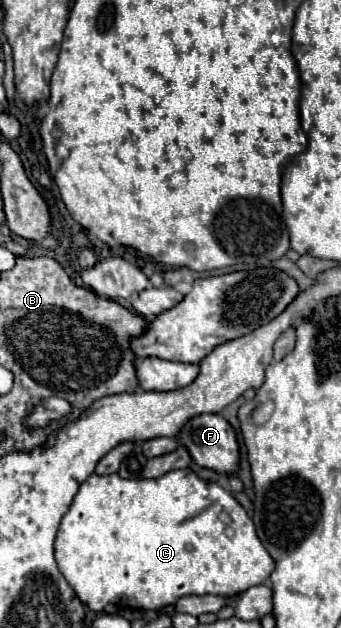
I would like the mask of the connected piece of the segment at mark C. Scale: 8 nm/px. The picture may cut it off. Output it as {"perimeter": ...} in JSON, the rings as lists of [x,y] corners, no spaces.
{"perimeter":[[[191,468],[185,470],[171,470],[159,478],[119,478],[119,474],[109,474],[109,476],[99,476],[99,474],[91,474],[81,486],[79,492],[73,498],[73,504],[69,508],[69,512],[63,516],[61,520],[61,528],[57,532],[55,538],[55,558],[59,564],[61,574],[65,576],[65,580],[69,582],[69,586],[75,590],[75,594],[79,596],[79,600],[95,610],[101,612],[107,604],[117,604],[117,606],[131,606],[135,610],[157,610],[161,606],[173,604],[183,596],[191,596],[191,594],[221,594],[221,596],[233,596],[237,592],[245,592],[251,586],[261,584],[263,580],[269,578],[269,574],[275,568],[273,558],[269,556],[269,552],[263,548],[261,540],[257,538],[255,532],[255,524],[253,520],[247,516],[247,512],[243,510],[243,506],[235,500],[235,496],[227,490],[223,490],[219,484],[215,482],[207,482],[201,480]]]}

